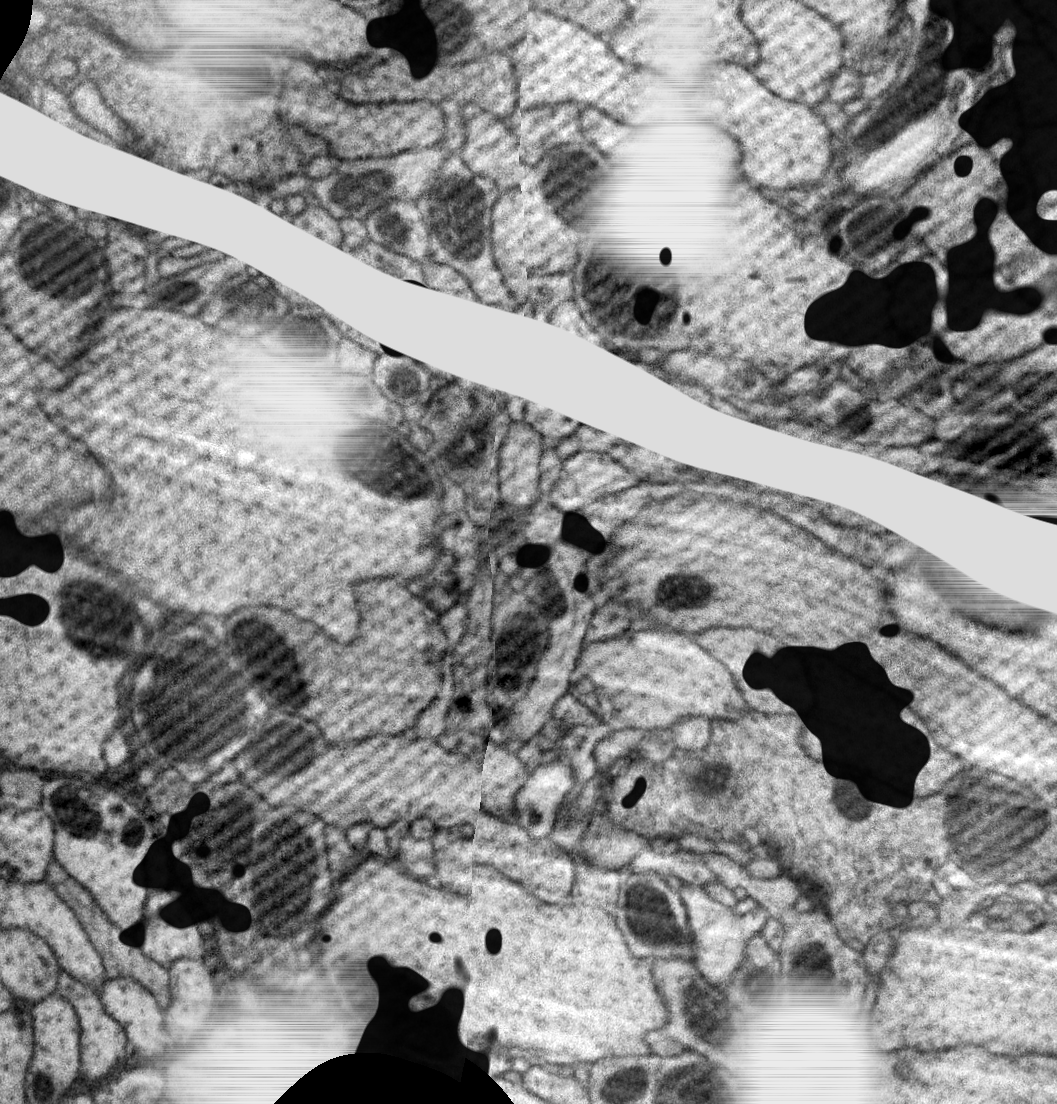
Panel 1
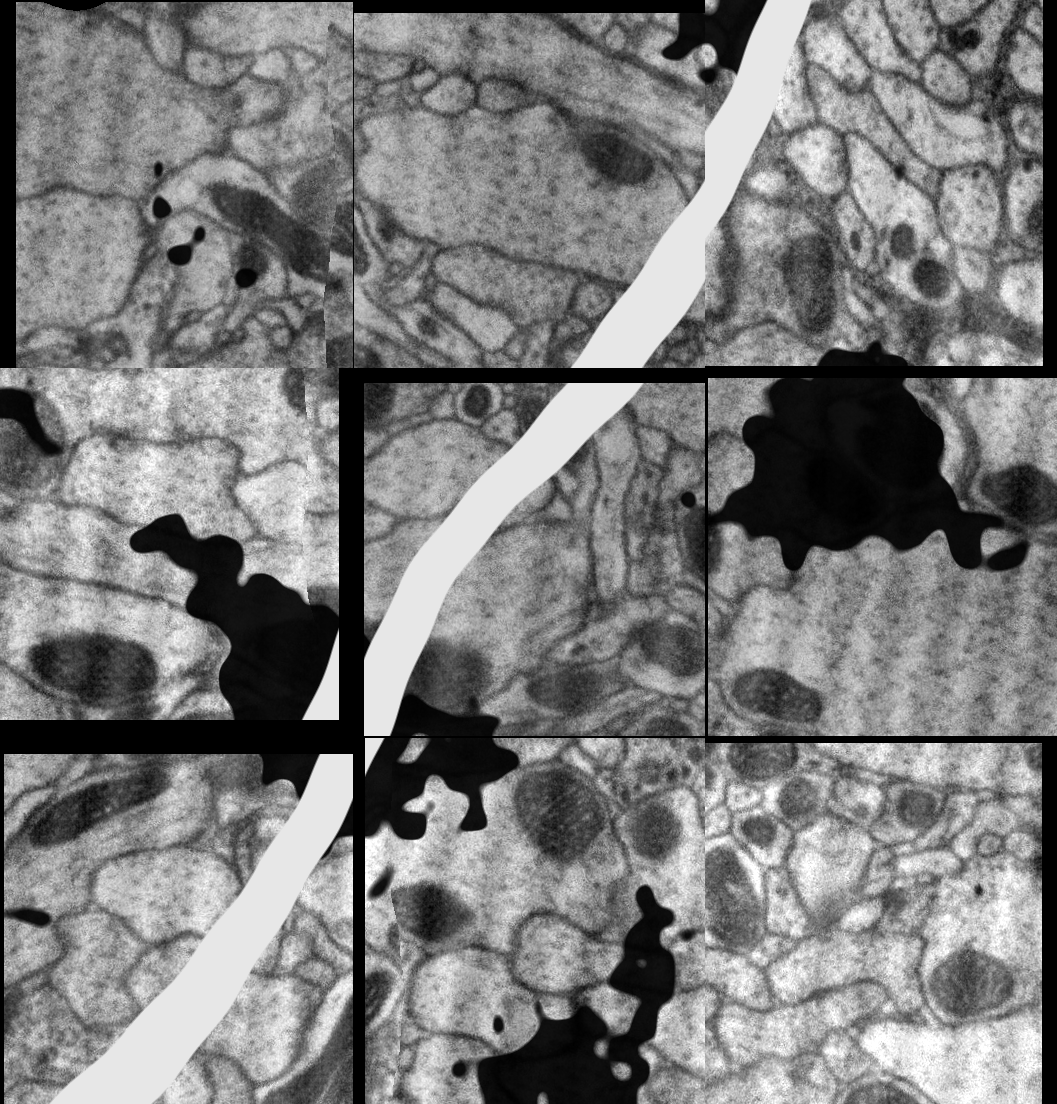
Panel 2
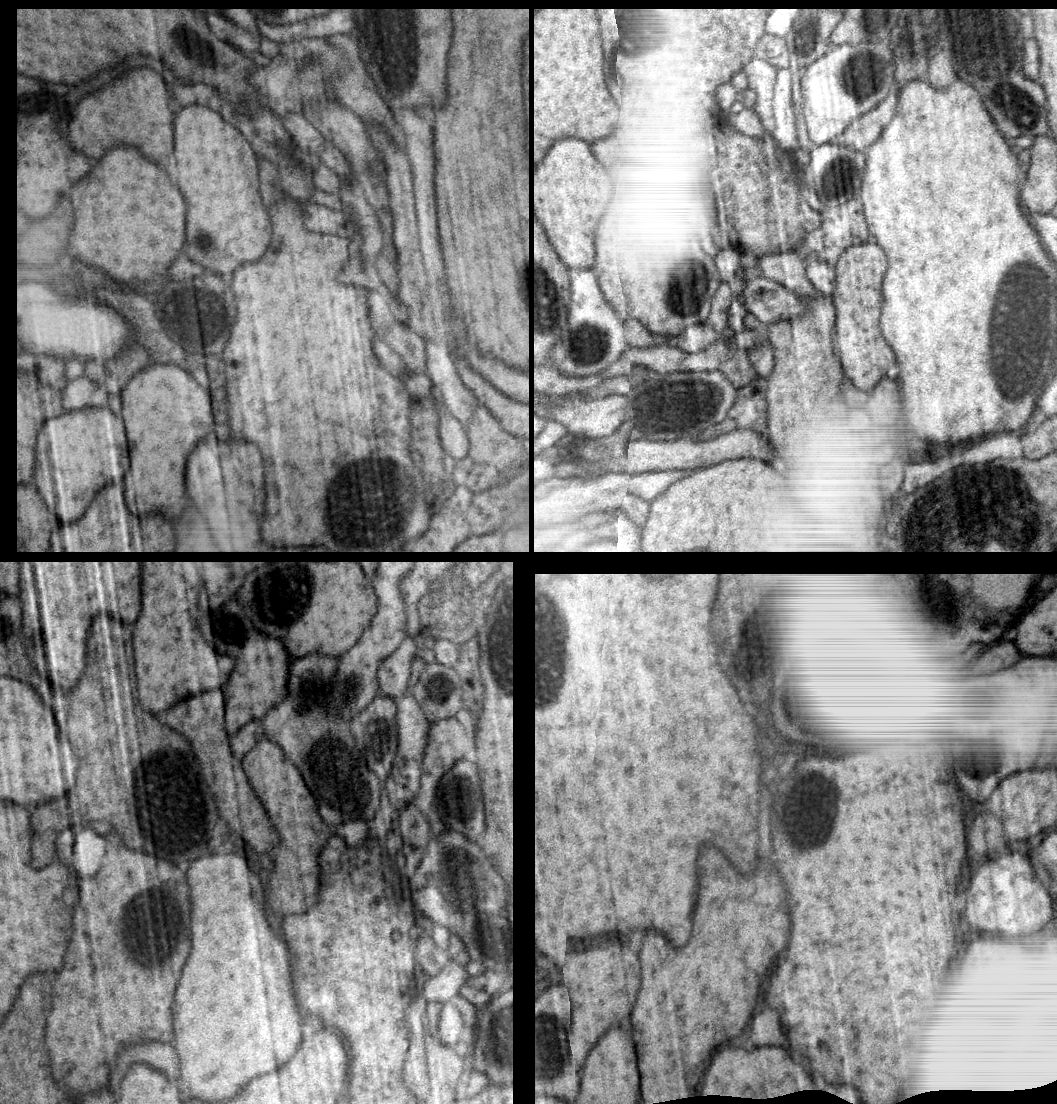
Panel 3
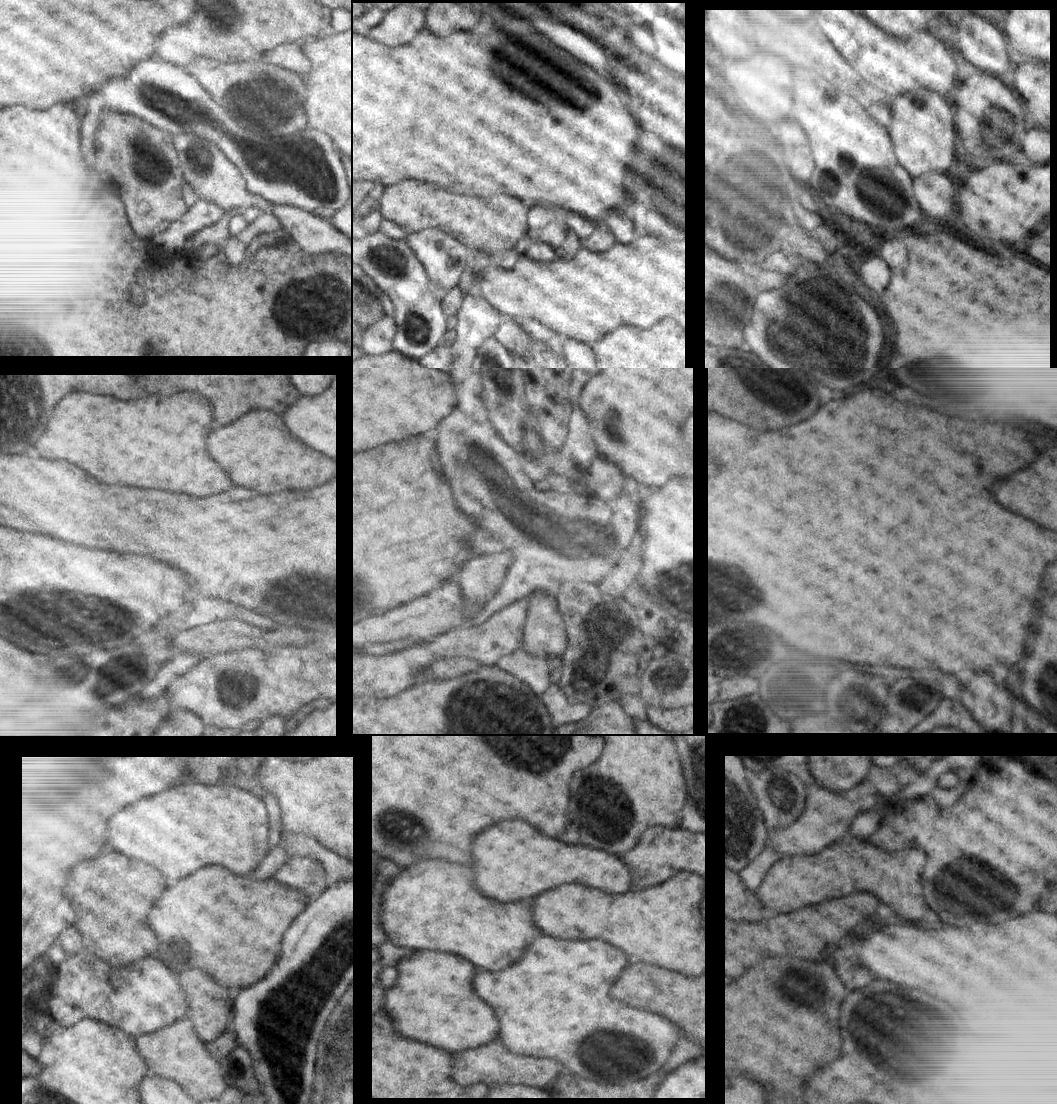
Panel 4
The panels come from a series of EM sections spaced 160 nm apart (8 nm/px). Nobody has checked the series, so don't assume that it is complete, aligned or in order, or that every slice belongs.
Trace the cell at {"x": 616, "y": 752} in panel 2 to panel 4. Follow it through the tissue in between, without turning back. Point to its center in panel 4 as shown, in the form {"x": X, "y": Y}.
{"x": 545, "y": 635}

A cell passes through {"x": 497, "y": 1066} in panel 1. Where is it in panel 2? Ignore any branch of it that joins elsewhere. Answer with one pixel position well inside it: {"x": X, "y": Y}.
{"x": 454, "y": 94}

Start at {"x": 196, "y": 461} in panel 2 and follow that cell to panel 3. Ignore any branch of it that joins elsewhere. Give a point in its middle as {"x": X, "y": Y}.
{"x": 557, "y": 90}

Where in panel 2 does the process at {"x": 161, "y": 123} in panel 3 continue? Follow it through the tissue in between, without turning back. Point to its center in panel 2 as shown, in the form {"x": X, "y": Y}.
{"x": 102, "y": 951}

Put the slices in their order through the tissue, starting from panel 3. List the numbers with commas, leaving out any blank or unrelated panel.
3, 1, 4, 2

